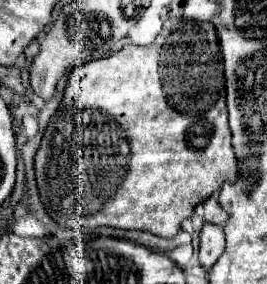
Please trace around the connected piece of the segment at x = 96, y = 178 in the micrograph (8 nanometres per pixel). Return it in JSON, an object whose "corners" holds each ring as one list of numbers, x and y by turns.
{"corners":[[198,25,192,29,174,31,166,37,164,45,152,45,152,47,134,47,124,45,118,53,90,61,86,65,80,65,72,71,62,103,58,111,52,115,42,143,34,157,34,171,36,171,36,183,40,201,46,209,46,213,62,227,116,227,116,229,136,229,136,231,148,231,158,237,170,239,178,233,180,223,188,219,194,213,194,207,208,199,214,191,218,191,226,181,234,183,238,175,238,161,232,151,232,137,228,129,228,113,226,113,226,93,224,93,224,73,222,73,222,53,218,45,218,37,214,33,214,27]]}

